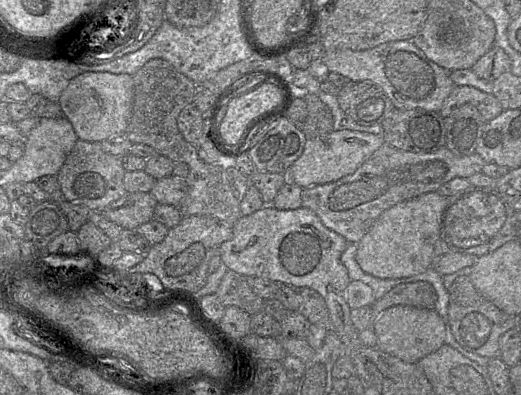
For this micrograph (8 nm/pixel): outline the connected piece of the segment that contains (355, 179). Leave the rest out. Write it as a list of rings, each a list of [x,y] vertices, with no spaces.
[[[383,144],[352,174],[335,182],[304,188],[302,207],[314,212],[328,229],[344,237],[349,244],[357,244],[385,210],[399,202],[429,192],[437,192],[440,186],[454,178],[469,178],[481,173],[485,164],[486,162],[476,152],[468,156],[457,156],[446,146],[435,152],[424,154],[404,151],[389,144]]]

